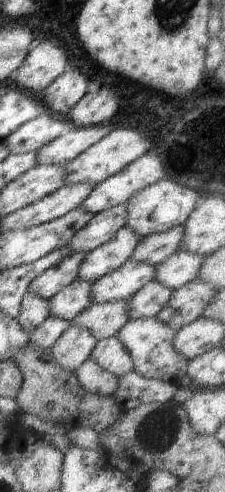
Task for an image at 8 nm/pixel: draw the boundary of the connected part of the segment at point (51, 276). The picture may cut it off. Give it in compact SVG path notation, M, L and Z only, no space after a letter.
M73 253L62 262L47 268L29 284L28 291L49 300L51 296L58 294L66 285L75 280L84 256L86 253Z

